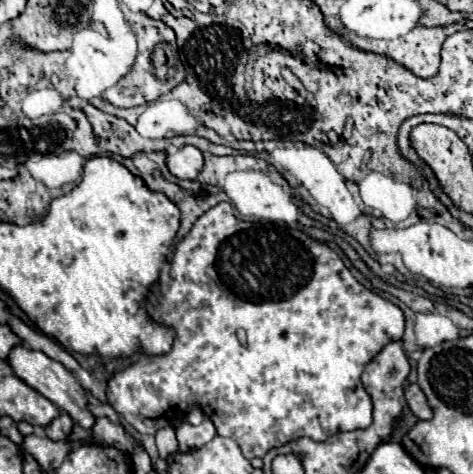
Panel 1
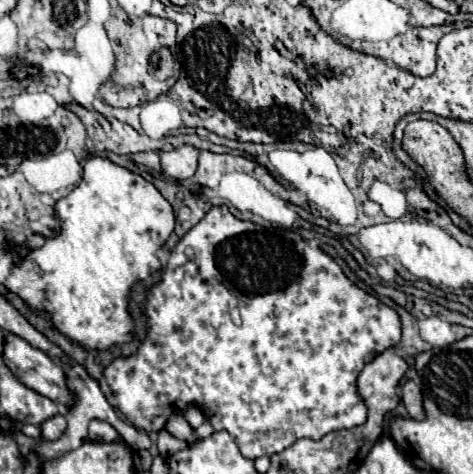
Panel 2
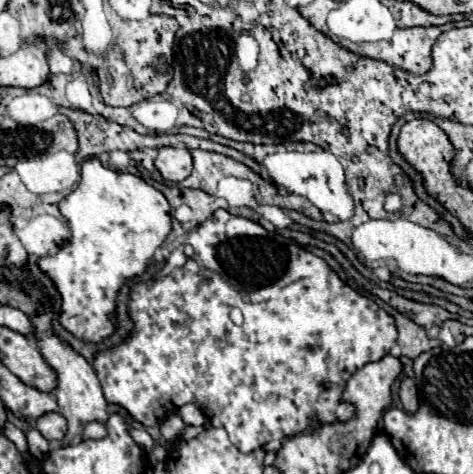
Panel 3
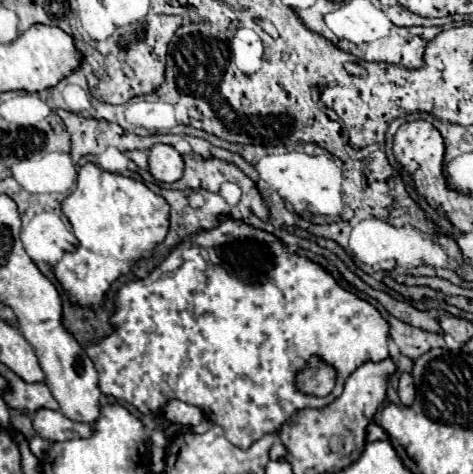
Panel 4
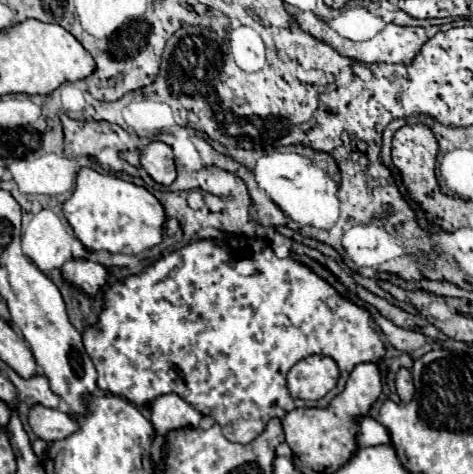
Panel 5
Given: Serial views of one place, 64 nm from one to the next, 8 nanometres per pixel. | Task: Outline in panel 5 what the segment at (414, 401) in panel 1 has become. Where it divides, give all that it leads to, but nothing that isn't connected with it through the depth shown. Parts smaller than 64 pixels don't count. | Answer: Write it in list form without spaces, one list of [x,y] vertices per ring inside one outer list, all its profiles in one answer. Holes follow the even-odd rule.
[[[400,368],[396,374],[396,392],[402,402],[410,402],[414,396],[414,386],[412,386],[412,376],[410,370]]]

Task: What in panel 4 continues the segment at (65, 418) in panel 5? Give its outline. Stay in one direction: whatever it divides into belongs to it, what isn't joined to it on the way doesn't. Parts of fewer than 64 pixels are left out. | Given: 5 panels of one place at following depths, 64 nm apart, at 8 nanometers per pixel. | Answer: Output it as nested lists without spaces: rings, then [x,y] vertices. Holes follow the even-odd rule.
[[[40,408],[34,412],[32,426],[38,436],[42,436],[44,440],[50,440],[50,442],[84,438],[84,436],[92,434],[90,424],[68,420],[60,410],[48,410],[48,408]]]

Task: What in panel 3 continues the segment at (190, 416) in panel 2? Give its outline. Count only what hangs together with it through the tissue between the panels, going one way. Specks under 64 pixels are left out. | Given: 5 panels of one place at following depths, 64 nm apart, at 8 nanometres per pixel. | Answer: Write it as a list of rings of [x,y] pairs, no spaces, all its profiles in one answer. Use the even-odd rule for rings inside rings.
[[[184,404],[176,412],[182,416],[182,420],[187,426],[202,426],[206,422],[200,406],[196,406],[196,404]]]

